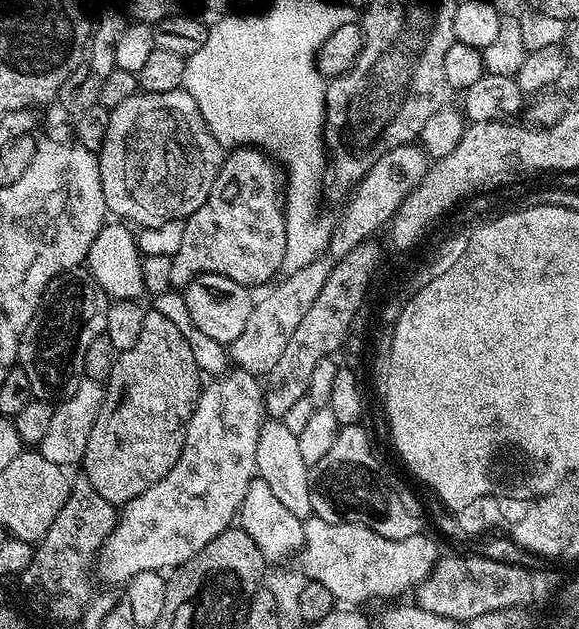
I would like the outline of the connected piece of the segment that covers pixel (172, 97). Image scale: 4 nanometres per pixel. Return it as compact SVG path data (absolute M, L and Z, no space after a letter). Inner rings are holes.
M138 92L125 100L118 107L110 109L109 123L107 124L107 136L105 143L99 151L99 172L103 184L103 196L105 197L105 208L110 215L118 214L118 219L132 224L134 227L158 226L167 224L167 220L184 220L192 216L200 206L207 200L211 188L215 184L215 176L219 176L219 168L223 161L223 147L211 136L203 116L193 105L193 98L190 94L178 92L176 94L147 94Z

